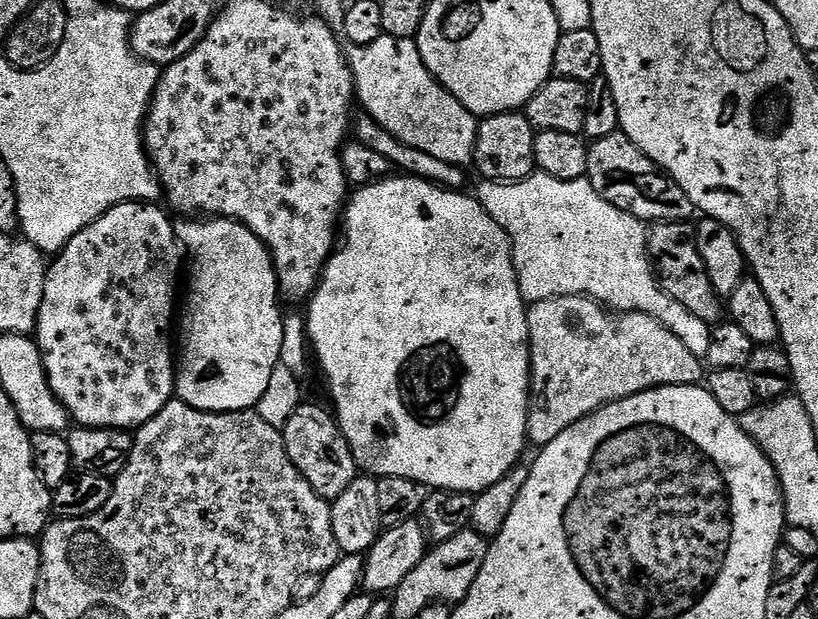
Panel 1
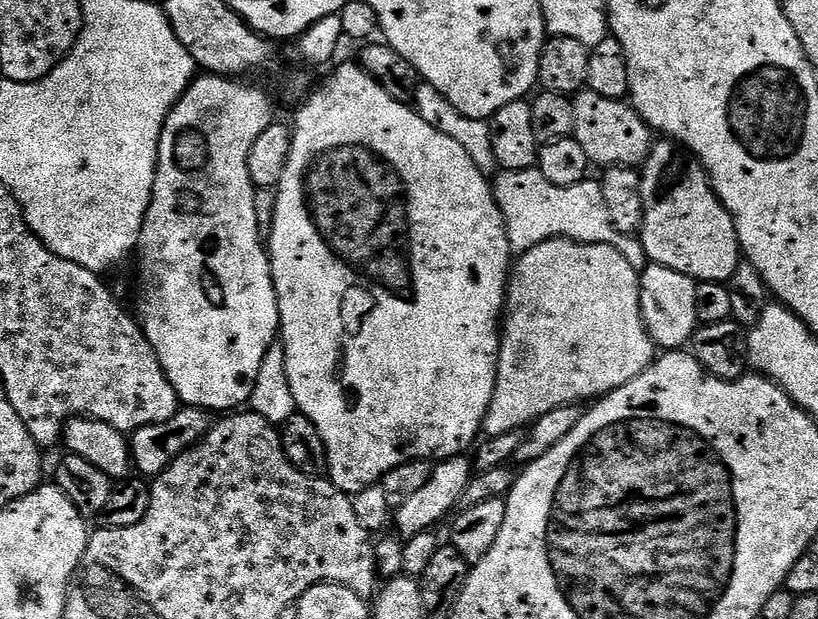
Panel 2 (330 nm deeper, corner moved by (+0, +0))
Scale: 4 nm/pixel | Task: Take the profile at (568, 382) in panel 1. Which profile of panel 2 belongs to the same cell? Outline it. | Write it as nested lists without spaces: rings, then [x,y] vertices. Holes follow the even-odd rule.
[[[547,240],[534,246],[528,252],[519,253],[518,259],[513,263],[508,278],[506,293],[506,311],[502,316],[502,335],[500,337],[500,361],[496,367],[496,389],[492,405],[482,429],[485,437],[501,436],[527,429],[542,419],[552,410],[558,410],[567,404],[580,404],[595,401],[609,392],[626,386],[651,366],[657,359],[658,349],[648,327],[644,325],[642,306],[640,305],[640,272],[630,262],[626,262],[624,255],[613,244],[583,244],[577,240]]]

